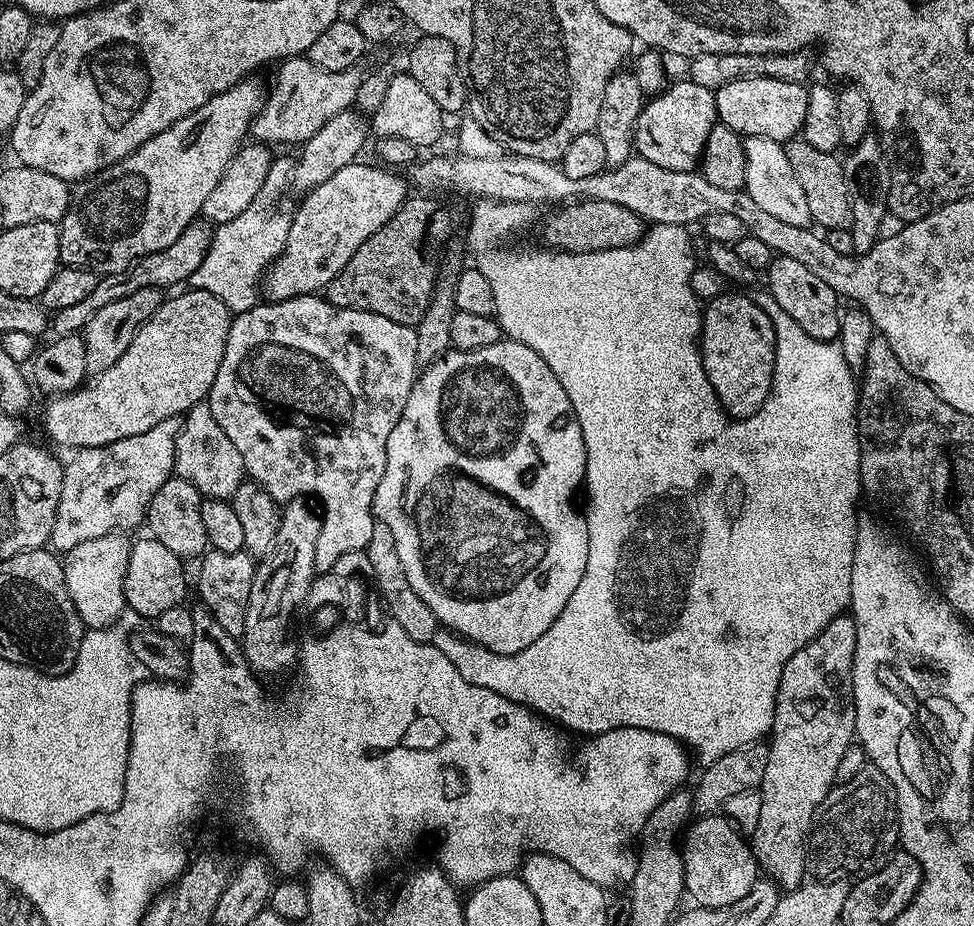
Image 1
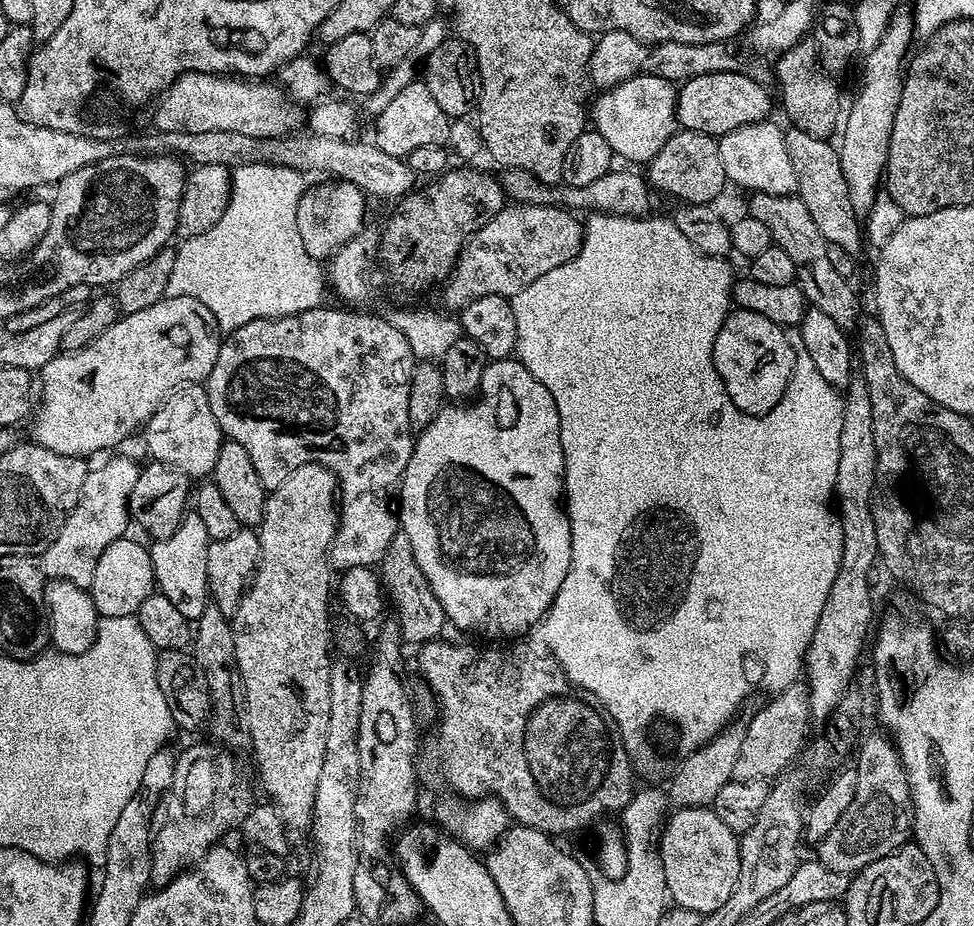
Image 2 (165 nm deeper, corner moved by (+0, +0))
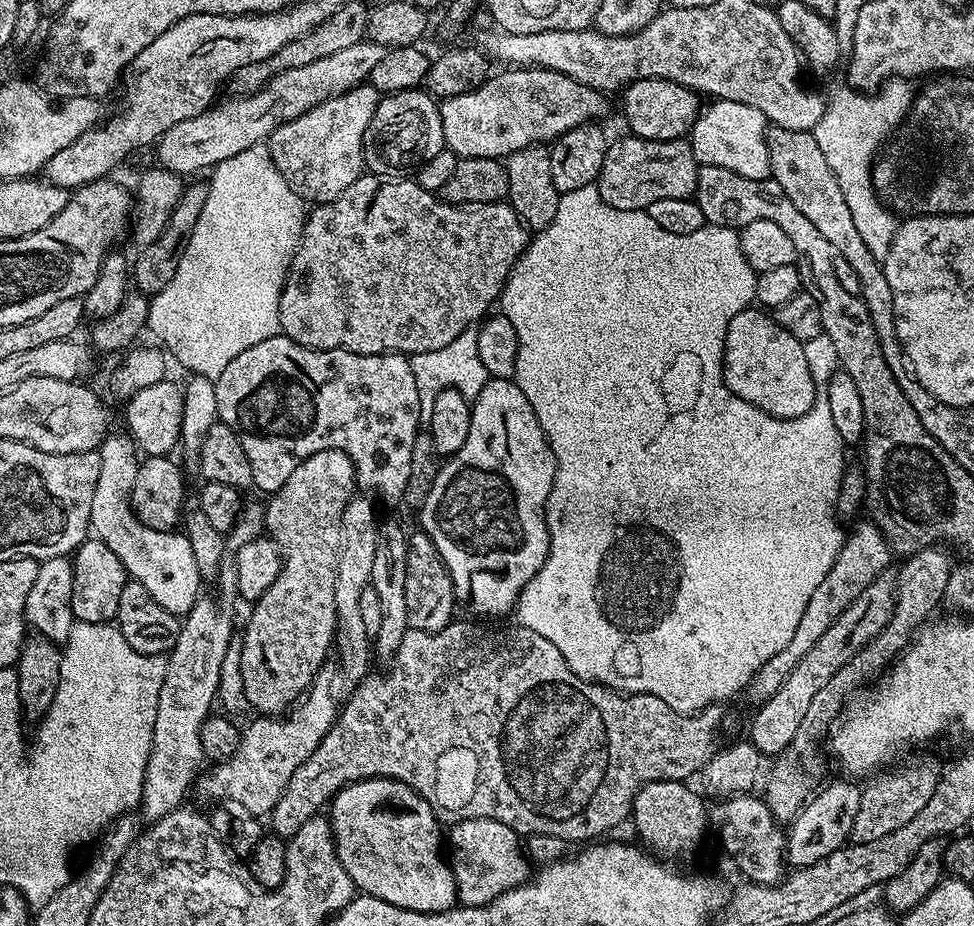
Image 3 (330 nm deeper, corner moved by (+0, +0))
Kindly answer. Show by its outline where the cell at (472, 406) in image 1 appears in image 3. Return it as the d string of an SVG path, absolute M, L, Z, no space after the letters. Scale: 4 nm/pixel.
M489 379L483 390L471 401L471 405L470 434L462 448L441 463L437 478L434 479L434 484L430 487L430 492L427 494L424 504L418 508L418 514L420 514L419 527L430 538L430 542L434 542L434 546L438 546L438 554L442 554L442 562L446 562L446 570L450 570L450 578L454 582L457 601L463 607L465 604L470 611L477 612L480 615L477 617L492 618L488 616L504 616L507 612L509 615L515 609L516 603L520 601L522 590L528 585L530 578L534 578L534 574L538 574L538 570L546 562L548 547L550 546L546 509L550 498L550 490L554 486L556 459L552 453L550 442L530 406L526 394L522 394L522 390L515 379Z

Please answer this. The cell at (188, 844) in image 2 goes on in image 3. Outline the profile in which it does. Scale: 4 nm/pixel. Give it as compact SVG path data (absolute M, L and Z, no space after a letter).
M321 668L306 695L297 700L283 718L276 714L260 714L255 717L257 720L250 721L248 729L240 732L240 741L232 756L213 763L212 769L197 779L194 792L204 800L216 800L212 802L227 801L224 799L229 796L232 799L229 801L243 806L257 818L263 817L263 812L264 815L271 813L278 798L282 798L282 790L286 790L286 782L290 782L294 770L298 770L298 766L302 766L302 762L306 762L306 758L318 750L322 738L326 738L336 723L338 702L336 706L332 683L337 673L332 673L330 668Z

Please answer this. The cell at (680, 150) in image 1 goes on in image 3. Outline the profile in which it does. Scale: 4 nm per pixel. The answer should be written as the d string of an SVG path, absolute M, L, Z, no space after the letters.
M509 67L506 71L489 75L487 82L470 90L466 94L446 96L439 101L440 117L442 118L442 134L444 142L451 152L463 158L507 158L513 152L528 148L532 144L543 145L555 141L556 137L566 134L579 124L599 121L599 116L608 112L605 93L597 88L586 86L574 78L549 68Z

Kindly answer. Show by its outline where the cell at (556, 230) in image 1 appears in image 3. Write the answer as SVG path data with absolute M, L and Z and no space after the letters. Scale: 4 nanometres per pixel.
M361 174L358 179L338 198L329 204L315 205L307 213L304 229L296 252L292 256L292 265L288 267L288 276L284 280L284 289L280 295L280 332L294 342L307 348L334 350L345 348L356 354L382 354L383 352L403 352L415 354L424 351L440 350L449 346L454 338L463 331L483 321L489 315L488 307L500 299L509 274L520 255L524 253L530 239L529 229L525 228L520 216L507 202L494 204L449 204L437 193L422 190L412 178L385 178L375 174Z

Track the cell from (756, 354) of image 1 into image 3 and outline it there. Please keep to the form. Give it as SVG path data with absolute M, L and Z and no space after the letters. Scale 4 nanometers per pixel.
M752 306L743 308L728 320L724 343L724 385L738 398L782 421L807 416L816 403L817 392L803 346L804 341L794 338L794 334L784 329L767 311Z

